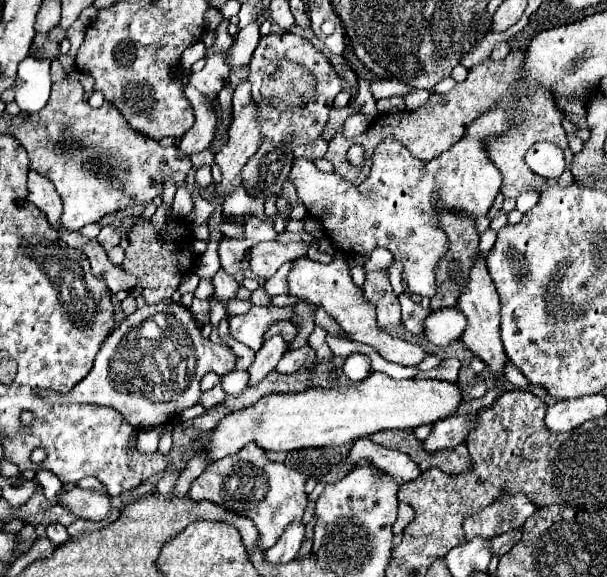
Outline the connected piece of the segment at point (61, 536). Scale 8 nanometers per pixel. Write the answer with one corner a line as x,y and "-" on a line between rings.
52,523
52,525
48,525
48,527
46,527
46,535
48,535
48,539
50,539
56,547
62,545
62,543
66,543
66,541
70,539
70,535
66,533
66,527
60,525
60,523

